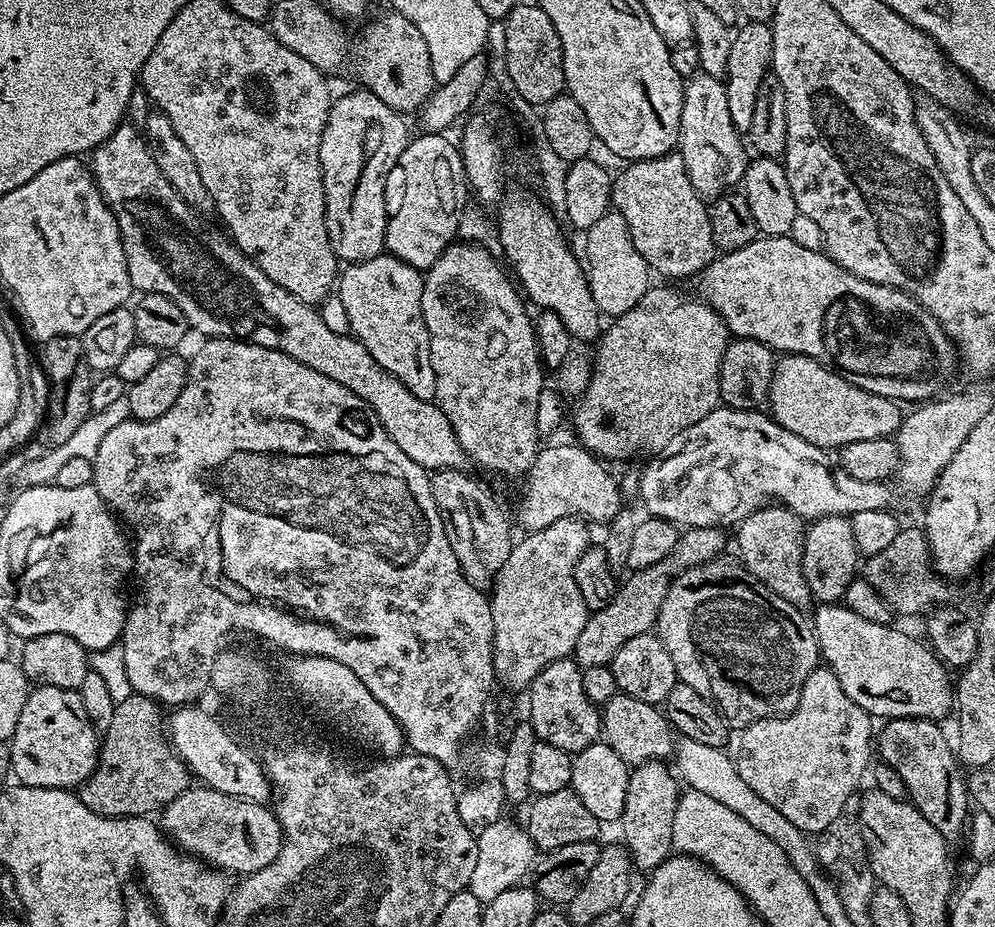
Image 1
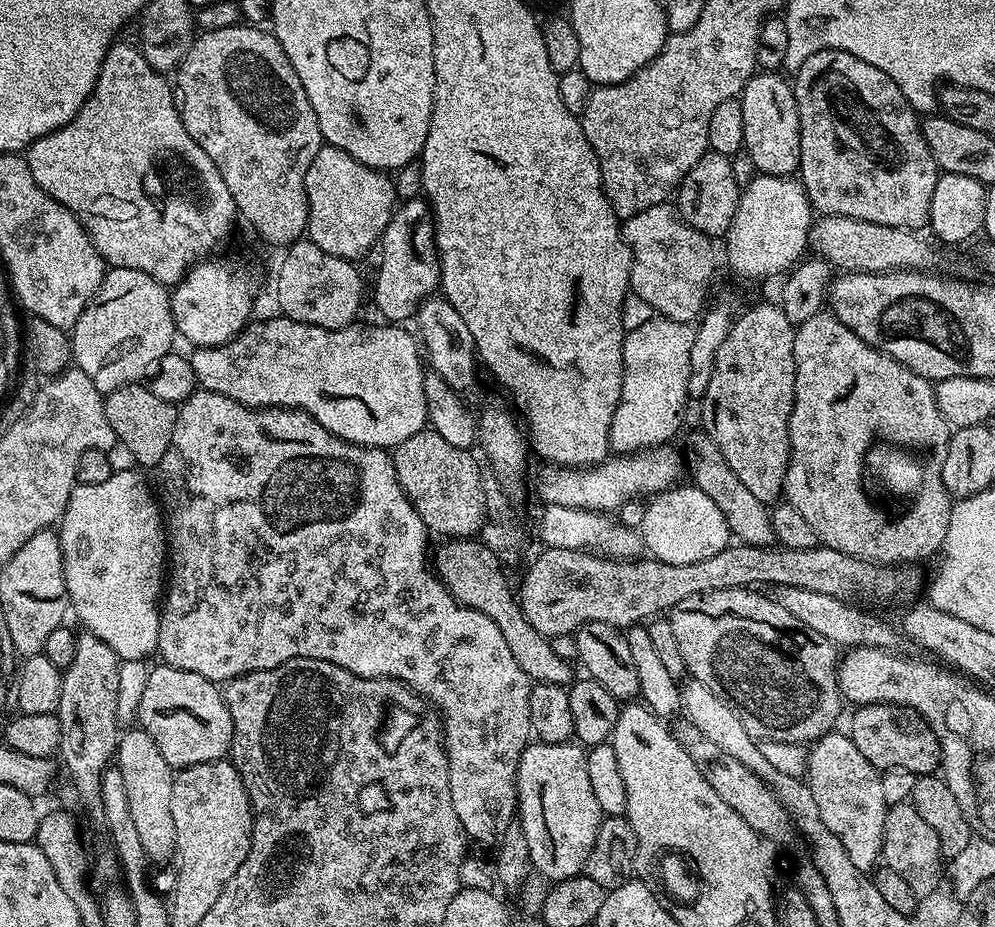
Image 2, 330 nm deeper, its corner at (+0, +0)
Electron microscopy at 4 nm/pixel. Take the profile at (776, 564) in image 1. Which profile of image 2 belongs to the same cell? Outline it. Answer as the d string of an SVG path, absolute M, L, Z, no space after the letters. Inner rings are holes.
M779 303L756 304L753 308L746 309L741 316L739 313L732 321L732 329L726 335L726 340L718 349L709 385L699 401L703 431L716 443L718 450L722 450L722 458L726 458L730 470L738 474L739 480L746 485L746 490L750 490L754 498L769 506L775 505L781 499L788 469L788 423L794 406L796 381L795 337L796 328L790 318L786 318Z

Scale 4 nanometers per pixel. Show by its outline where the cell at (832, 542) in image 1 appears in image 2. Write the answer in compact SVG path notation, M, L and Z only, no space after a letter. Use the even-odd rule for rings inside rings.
M828 310L815 312L796 328L794 366L796 367L794 406L788 423L790 454L784 479L783 499L806 518L807 524L811 525L811 529L816 533L819 543L825 548L833 548L842 554L856 556L859 560L873 560L875 564L889 566L916 566L921 563L919 560L928 560L932 555L935 557L943 549L946 526L950 526L950 510L954 500L948 495L946 486L942 482L942 464L946 462L950 425L946 422L942 410L938 410L933 381L914 374L914 370L902 366L892 356L880 352L862 338L858 338L858 334L850 330L850 326L843 324Z

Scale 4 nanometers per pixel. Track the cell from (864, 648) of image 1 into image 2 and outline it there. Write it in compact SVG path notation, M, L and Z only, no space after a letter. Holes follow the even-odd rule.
M697 430L690 433L688 441L685 442L684 448L682 447L682 456L686 461L687 471L688 468L692 471L693 487L713 498L714 504L726 518L731 535L739 543L767 548L775 541L769 505L763 504L758 498L754 498L754 494L750 494L750 490L746 490L746 485L739 480L738 474L734 474L734 470L730 470L726 458L722 458L722 450L718 450L718 446L708 437L707 432Z

